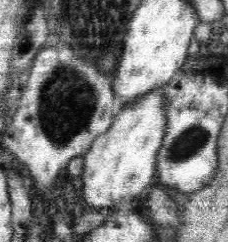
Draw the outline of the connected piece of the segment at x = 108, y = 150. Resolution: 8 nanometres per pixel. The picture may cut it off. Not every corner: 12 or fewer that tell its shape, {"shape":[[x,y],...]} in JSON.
{"shape":[[161,89],[123,107],[83,155],[83,197],[127,209],[165,137]]}

